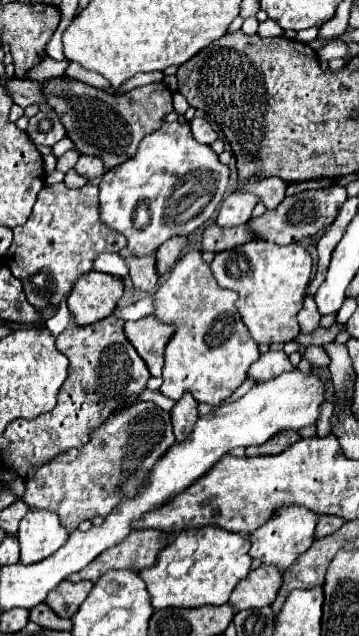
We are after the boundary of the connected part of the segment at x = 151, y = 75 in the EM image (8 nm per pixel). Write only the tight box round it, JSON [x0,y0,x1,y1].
[117,72,163,92]

